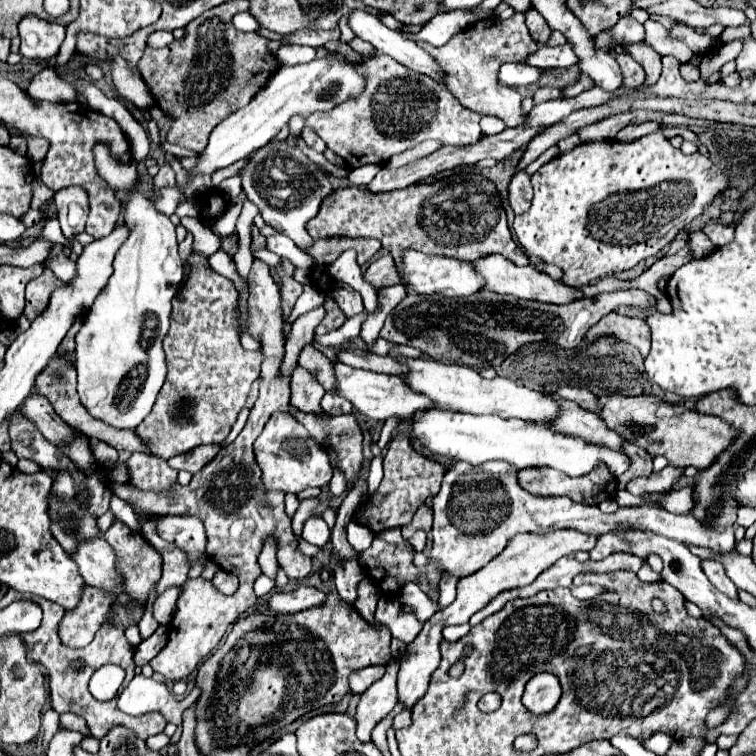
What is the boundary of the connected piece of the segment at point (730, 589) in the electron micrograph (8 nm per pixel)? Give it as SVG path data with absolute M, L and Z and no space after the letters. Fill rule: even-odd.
M703 561L703 571L707 575L707 579L713 583L713 587L721 593L725 593L729 599L739 599L737 597L737 587L733 585L733 581L727 577L723 563L719 565L719 561Z

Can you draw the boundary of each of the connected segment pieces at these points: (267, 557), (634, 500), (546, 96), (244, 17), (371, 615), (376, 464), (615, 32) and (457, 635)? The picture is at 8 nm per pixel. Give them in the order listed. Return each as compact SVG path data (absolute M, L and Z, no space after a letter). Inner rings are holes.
M269 539L269 541L265 543L261 555L259 555L259 565L261 565L263 573L265 573L269 579L273 579L273 581L275 581L275 575L277 575L277 569L279 569L277 559L275 559L275 547L277 547L275 541Z
M625 489L617 491L617 503L619 503L621 507L631 507L631 505L643 505L639 497L631 495L631 493L629 493L629 491L625 491Z
M539 87L539 89L535 91L535 95L533 95L533 101L535 101L535 105L539 105L539 103L543 103L543 101L561 99L561 97L563 97L561 89L555 89L555 87Z
M247 11L237 13L237 15L233 17L233 25L235 25L237 29L241 29L241 31L257 31L257 29L261 29L259 21L257 21L251 13L247 13Z
M365 577L361 583L359 583L359 601L355 601L355 607L357 611L361 613L361 617L373 625L373 627L379 627L377 619L375 619L375 607L377 607L377 599L379 599L379 587L375 585L373 579Z
M381 453L375 456L369 465L369 475L368 475L368 494L375 492L380 485L382 474L383 474L383 462L384 454Z
M631 15L623 17L617 21L615 27L595 35L593 43L597 49L603 49L605 53L619 49L619 47L625 47L625 45L643 43L643 25L637 23Z
M465 623L465 625L457 625L457 627L445 627L445 629L443 629L443 637L445 637L447 641L459 641L469 629L471 629L469 623Z

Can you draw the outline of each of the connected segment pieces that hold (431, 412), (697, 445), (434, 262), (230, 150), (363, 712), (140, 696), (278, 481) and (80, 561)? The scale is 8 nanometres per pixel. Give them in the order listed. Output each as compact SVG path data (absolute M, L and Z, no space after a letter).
M439 407L435 409L425 409L425 411L417 411L411 419L407 419L411 431L411 437L425 449L429 449L433 455L441 455L447 459L461 459L467 461L471 465L479 465L485 461L507 461L517 469L523 467L553 467L559 471L565 471L571 477L579 477L583 473L589 473L599 461L603 461L611 473L615 473L615 477L619 477L621 473L627 471L629 467L629 457L623 451L611 451L611 449L603 449L599 445L587 445L585 441L577 439L577 437L567 437L561 433L555 433L547 427L541 425L533 425L527 423L523 419L503 419L503 417L495 417L495 415L467 415L467 413L455 413L455 411L443 411Z
M607 395L599 397L597 403L601 407L599 417L605 421L609 429L619 433L627 441L637 443L653 457L663 455L675 467L693 465L695 469L705 469L737 437L735 429L723 423L719 417L697 413L681 405L671 405L651 395L639 395L639 397Z
M403 249L401 255L403 271L399 273L401 283L407 291L419 293L419 295L443 295L443 297L465 297L469 293L477 293L483 287L483 279L473 273L471 265L467 261L439 257L439 255L425 255L413 249Z
M343 57L339 59L313 59L311 63L303 63L303 65L293 65L287 67L283 65L275 77L271 77L271 81L267 83L265 89L259 91L257 97L251 99L251 103L235 113L231 113L227 119L223 119L209 137L209 145L207 149L201 153L199 163L195 167L195 171L191 171L193 181L187 187L167 187L161 191L161 195L151 195L151 199L155 201L155 207L165 213L167 217L175 213L177 205L185 199L195 197L197 193L203 193L207 189L213 187L211 183L211 173L215 169L227 167L247 155L251 155L255 149L267 145L283 125L287 125L287 121L293 115L303 115L307 117L313 111L327 111L333 109L335 105L339 105L341 101L345 101L347 97L359 93L359 89L363 89L363 77L359 77L359 73L355 71L357 65L347 63Z
M391 661L385 675L375 681L363 695L357 707L357 737L361 741L371 739L371 729L395 707L397 703L397 671L399 661Z
M135 675L133 681L123 689L119 699L119 709L129 715L143 713L161 713L167 721L181 725L181 713L193 703L199 695L199 689L193 689L187 699L177 699L165 683L157 683L143 675Z
M289 411L273 413L263 433L255 441L255 457L263 471L263 483L267 489L281 489L285 493L301 493L307 487L323 487L331 481L333 469L327 453L313 445L305 427L301 427Z
M103 537L79 541L69 557L77 565L85 583L103 587L107 591L119 589L121 577L115 571L115 553Z

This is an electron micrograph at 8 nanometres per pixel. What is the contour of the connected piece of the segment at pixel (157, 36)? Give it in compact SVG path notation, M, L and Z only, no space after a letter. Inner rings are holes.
M155 31L155 33L147 39L147 47L153 47L153 49L157 49L157 47L167 47L171 41L173 41L173 35L171 35L171 33L167 33L167 31Z

